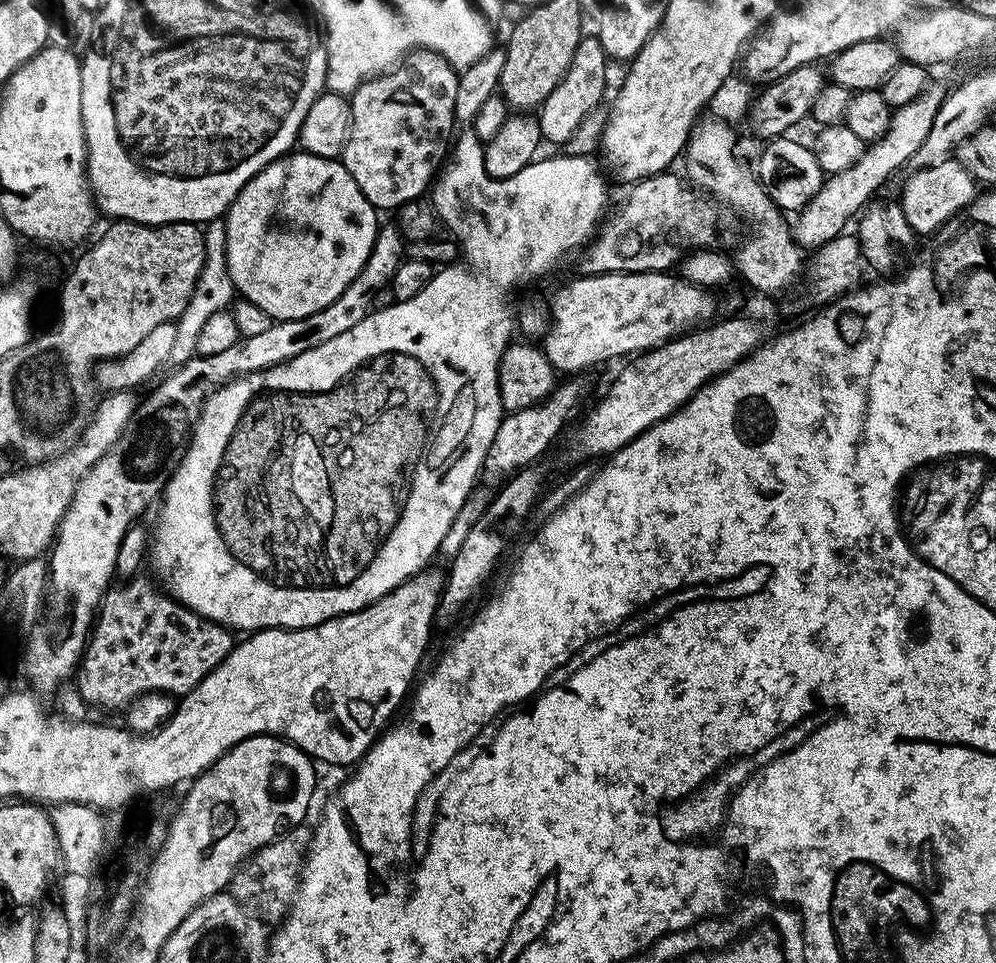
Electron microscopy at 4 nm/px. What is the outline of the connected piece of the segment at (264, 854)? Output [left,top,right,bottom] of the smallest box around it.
[227,823,313,922]

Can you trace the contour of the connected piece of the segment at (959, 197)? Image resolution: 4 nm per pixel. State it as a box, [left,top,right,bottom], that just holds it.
[898,158,978,238]

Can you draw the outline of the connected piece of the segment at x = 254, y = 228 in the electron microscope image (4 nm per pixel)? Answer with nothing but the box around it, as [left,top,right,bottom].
[223,150,377,321]

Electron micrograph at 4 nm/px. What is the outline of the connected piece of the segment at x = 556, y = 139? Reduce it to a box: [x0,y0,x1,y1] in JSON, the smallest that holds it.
[538,34,610,146]

